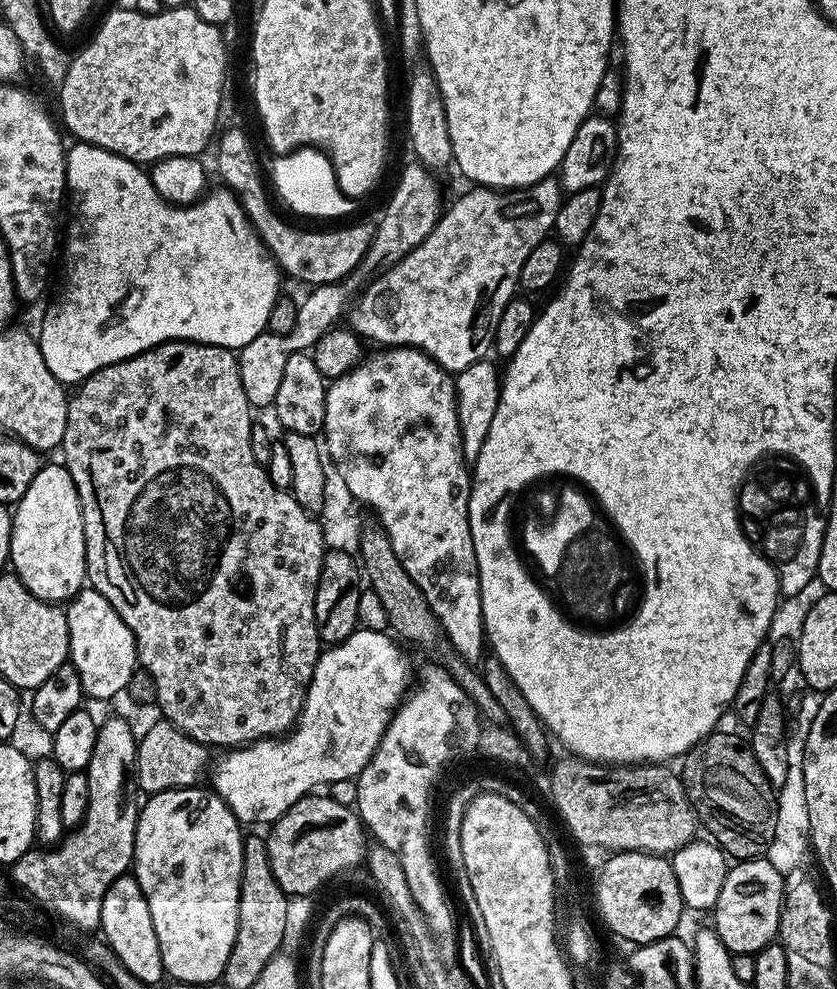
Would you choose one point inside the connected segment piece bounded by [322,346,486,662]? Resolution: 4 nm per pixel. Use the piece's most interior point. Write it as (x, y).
(391, 429)

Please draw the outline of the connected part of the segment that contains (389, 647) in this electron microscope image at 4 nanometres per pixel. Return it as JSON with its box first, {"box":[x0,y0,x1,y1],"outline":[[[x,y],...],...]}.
{"box":[210,627,409,825],"outline":[[[357,627],[350,638],[321,651],[314,666],[300,719],[291,731],[279,738],[257,740],[225,751],[228,753],[217,762],[216,769],[215,764],[211,769],[210,788],[224,799],[226,806],[230,806],[241,825],[271,825],[300,798],[319,789],[319,784],[340,784],[343,780],[351,781],[359,776],[376,752],[386,726],[400,707],[400,701],[409,687],[408,660],[399,646],[401,647],[388,632]]]}

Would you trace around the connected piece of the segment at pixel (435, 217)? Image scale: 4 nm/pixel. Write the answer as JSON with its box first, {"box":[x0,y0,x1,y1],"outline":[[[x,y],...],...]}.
{"box":[236,163,442,409],"outline":[[[411,163],[405,166],[404,173],[384,208],[384,217],[381,218],[380,225],[375,225],[370,246],[355,270],[337,284],[315,285],[309,291],[312,293],[304,301],[299,301],[297,322],[291,332],[283,336],[265,330],[258,338],[254,338],[254,342],[246,342],[246,346],[239,349],[236,358],[238,374],[242,378],[242,390],[246,390],[246,398],[253,409],[271,409],[275,405],[278,386],[282,383],[283,372],[286,371],[286,358],[290,358],[290,354],[295,352],[308,352],[316,345],[318,338],[322,338],[322,334],[337,327],[343,321],[340,320],[343,316],[345,319],[357,293],[367,288],[386,270],[402,262],[402,258],[406,258],[410,250],[417,248],[440,221],[442,207],[440,208],[440,188],[435,180],[437,177],[423,164]]]}

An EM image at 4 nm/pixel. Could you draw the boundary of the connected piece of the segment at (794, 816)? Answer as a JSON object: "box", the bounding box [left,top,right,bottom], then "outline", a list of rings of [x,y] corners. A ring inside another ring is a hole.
{"box":[766,727,811,875],"outline":[[[791,727],[788,731],[786,758],[789,759],[789,769],[786,772],[785,781],[778,786],[776,795],[776,816],[774,826],[774,840],[766,849],[766,859],[775,869],[787,875],[791,870],[801,867],[804,858],[809,855],[811,836],[810,814],[807,809],[805,788],[805,748],[808,737],[807,727]]]}

